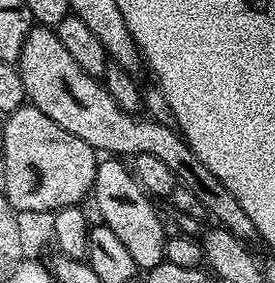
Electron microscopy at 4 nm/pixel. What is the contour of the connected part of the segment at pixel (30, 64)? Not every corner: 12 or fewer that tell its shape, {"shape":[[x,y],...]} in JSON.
{"shape":[[31,27],[25,99],[102,154],[160,158],[207,217],[259,239],[232,190],[169,123],[120,109],[53,27]]}

